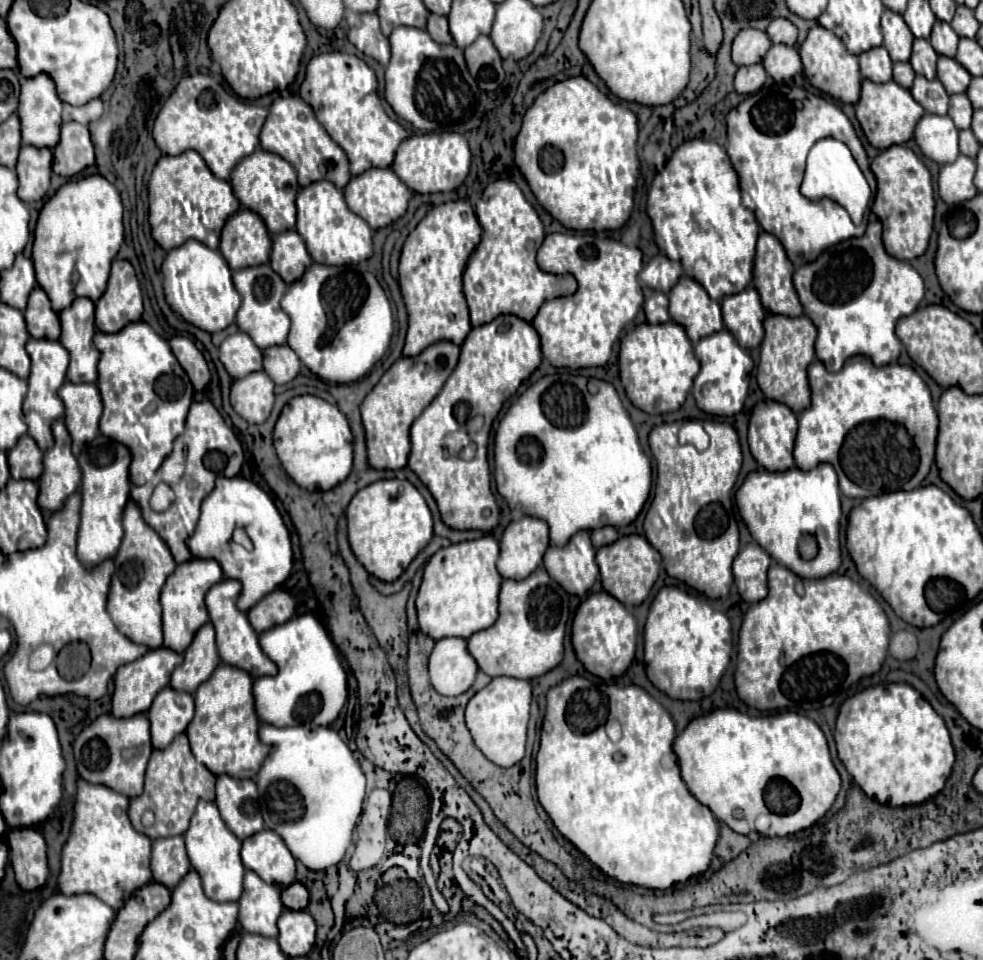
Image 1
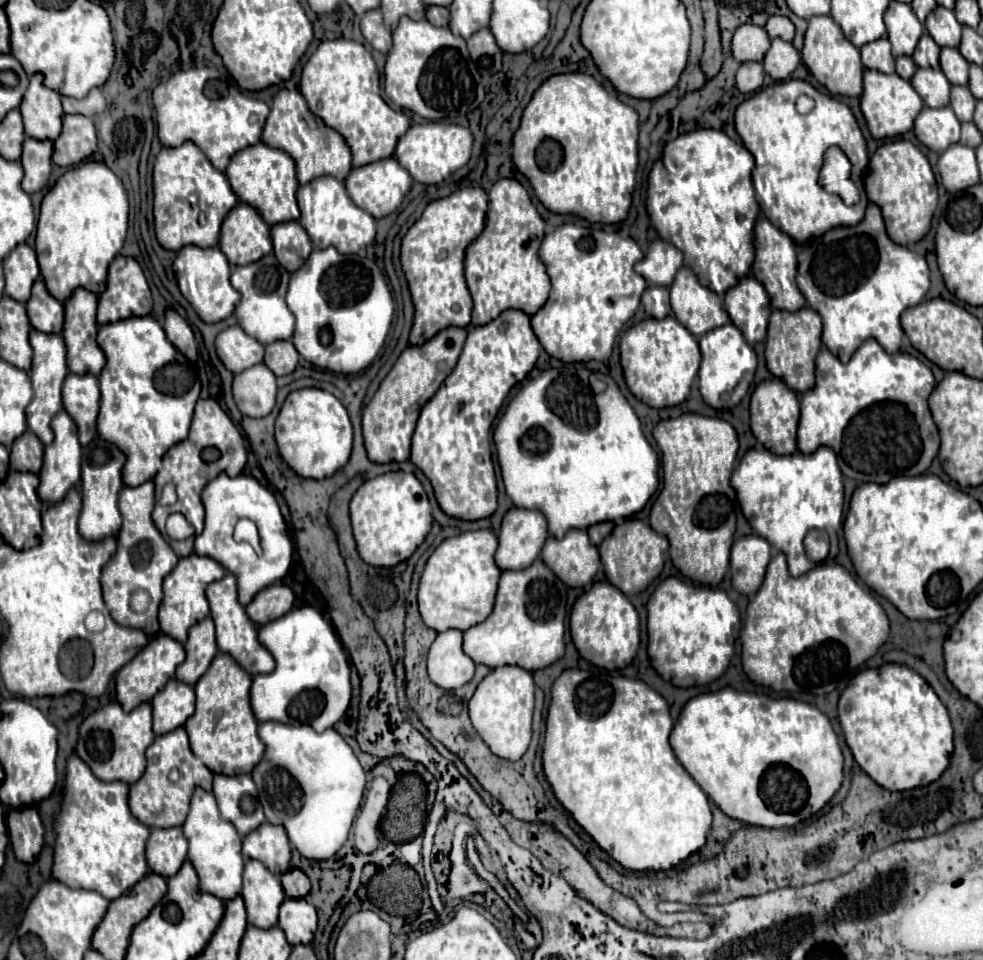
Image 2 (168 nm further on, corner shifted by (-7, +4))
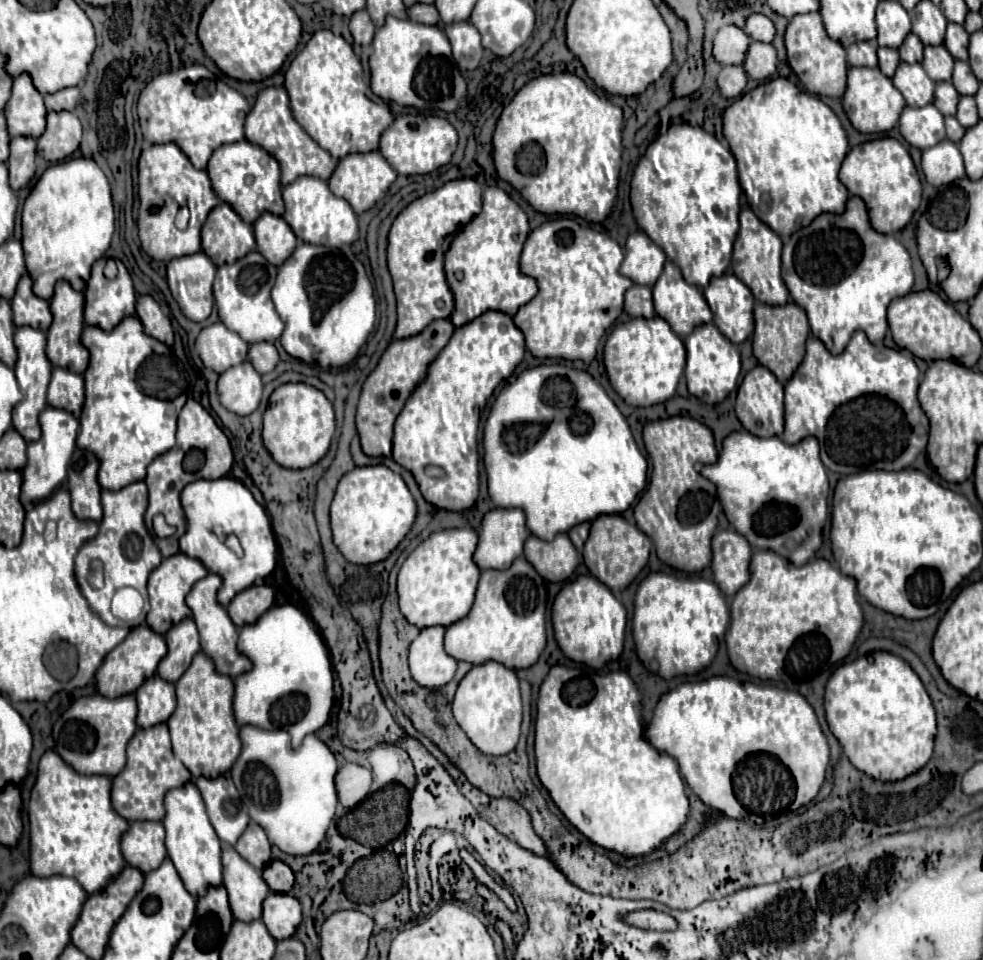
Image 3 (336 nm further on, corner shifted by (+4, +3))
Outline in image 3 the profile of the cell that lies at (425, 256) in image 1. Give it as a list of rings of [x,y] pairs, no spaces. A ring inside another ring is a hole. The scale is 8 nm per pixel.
[[[474,179],[448,181],[440,189],[414,199],[392,223],[388,235],[388,269],[398,299],[396,339],[414,337],[436,319],[454,313],[454,297],[444,275],[444,255],[454,237],[482,209],[480,185]]]

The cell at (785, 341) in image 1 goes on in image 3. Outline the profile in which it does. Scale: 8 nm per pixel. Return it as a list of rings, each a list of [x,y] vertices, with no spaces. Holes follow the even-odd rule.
[[[758,303],[754,307],[754,323],[756,323],[754,339],[752,339],[754,357],[762,367],[770,369],[780,383],[786,383],[804,359],[806,339],[810,335],[806,311],[802,311],[802,307],[798,307],[796,303],[786,303],[784,307],[770,307],[770,305]]]

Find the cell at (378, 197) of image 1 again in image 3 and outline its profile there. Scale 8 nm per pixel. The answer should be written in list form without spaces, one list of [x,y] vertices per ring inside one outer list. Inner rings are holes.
[[[370,151],[370,153],[346,155],[344,159],[340,159],[336,171],[328,179],[328,187],[334,195],[346,199],[358,215],[362,215],[362,213],[370,211],[378,201],[384,199],[386,191],[390,189],[390,185],[394,181],[396,181],[394,167],[390,167],[390,163],[386,163],[386,159],[382,157],[380,151]]]

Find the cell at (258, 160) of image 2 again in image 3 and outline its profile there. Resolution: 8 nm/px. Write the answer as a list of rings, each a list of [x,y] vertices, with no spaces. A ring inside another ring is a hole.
[[[238,141],[230,145],[218,147],[214,155],[210,157],[210,163],[206,167],[214,193],[230,203],[246,223],[254,223],[262,213],[284,213],[284,201],[282,201],[282,183],[280,183],[280,167],[278,161],[264,151],[258,145],[252,145],[250,141]]]

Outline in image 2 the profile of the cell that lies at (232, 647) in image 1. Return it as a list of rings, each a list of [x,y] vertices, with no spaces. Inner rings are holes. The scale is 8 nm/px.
[[[227,572],[221,580],[209,584],[207,590],[205,590],[205,594],[207,594],[209,608],[211,608],[211,618],[213,618],[213,622],[215,622],[215,634],[217,634],[217,646],[219,646],[219,650],[231,654],[233,660],[235,660],[249,676],[273,672],[275,660],[273,660],[273,656],[259,644],[255,624],[247,618],[245,608],[243,608],[243,606],[239,604],[239,600],[237,600],[237,578]]]

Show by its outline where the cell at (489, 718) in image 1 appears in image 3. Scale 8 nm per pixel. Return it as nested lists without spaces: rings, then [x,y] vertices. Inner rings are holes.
[[[484,663],[482,667],[472,667],[458,685],[452,709],[462,731],[482,753],[506,755],[514,751],[522,723],[520,683],[514,671],[502,667],[500,663]]]

